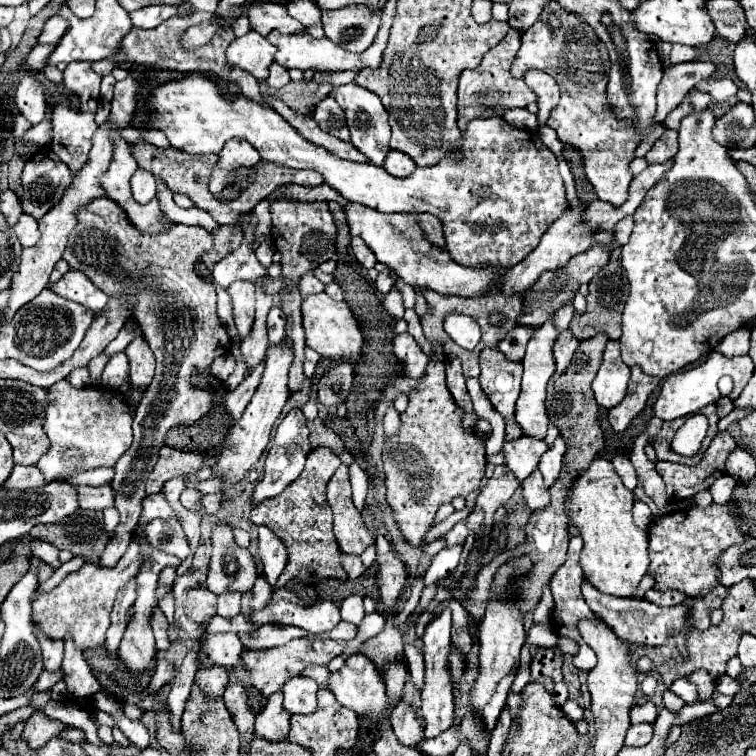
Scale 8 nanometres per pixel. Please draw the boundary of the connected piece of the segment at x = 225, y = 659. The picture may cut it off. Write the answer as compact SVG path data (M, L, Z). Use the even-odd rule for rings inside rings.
M208 633L202 643L200 651L200 665L198 669L208 669L210 665L224 665L234 667L242 663L242 643L236 633Z

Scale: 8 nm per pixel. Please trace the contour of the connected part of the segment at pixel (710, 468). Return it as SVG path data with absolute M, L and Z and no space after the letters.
M718 433L697 467L666 461L656 463L656 471L666 483L668 501L684 501L694 497L698 491L708 489L716 477L726 473L726 459L734 447L736 441L728 433Z

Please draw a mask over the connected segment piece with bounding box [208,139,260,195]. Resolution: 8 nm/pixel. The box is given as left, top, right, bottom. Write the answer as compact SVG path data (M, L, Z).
M240 139L226 141L224 149L218 153L218 163L214 167L214 173L210 177L210 193L220 193L224 187L234 183L234 173L238 167L252 167L260 161L258 151L248 143Z

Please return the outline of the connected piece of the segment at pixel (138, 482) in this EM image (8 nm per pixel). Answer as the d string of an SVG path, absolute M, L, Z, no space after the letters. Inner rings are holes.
M106 197L94 199L94 201L90 201L90 205L84 205L82 209L78 209L78 225L74 227L74 233L70 233L70 237L68 237L66 251L64 251L62 259L72 269L82 271L108 297L126 297L126 295L138 297L138 305L134 307L134 319L142 327L144 337L156 357L154 379L148 385L144 399L136 407L134 425L132 425L134 427L134 443L120 457L120 461L114 467L116 475L114 475L114 481L110 483L110 487L114 489L114 499L116 499L114 507L120 511L120 523L114 531L114 539L110 541L110 545L106 545L106 549L100 557L100 567L114 567L122 559L122 555L126 553L126 549L134 537L134 529L136 529L136 523L138 523L138 517L142 511L142 499L146 497L144 483L158 461L158 451L166 445L166 433L172 427L194 425L200 417L204 417L212 411L211 390L196 389L190 382L194 371L204 373L216 357L228 355L228 351L230 351L230 345L228 345L230 337L226 335L224 327L220 325L220 321L216 317L216 291L214 291L212 283L204 283L194 273L194 263L198 261L198 257L202 253L212 249L212 239L214 239L214 233L206 231L200 225L194 225L194 227L172 225L166 233L156 233L156 235L140 233L134 229L132 223L128 223L124 211L114 201L108 201Z

